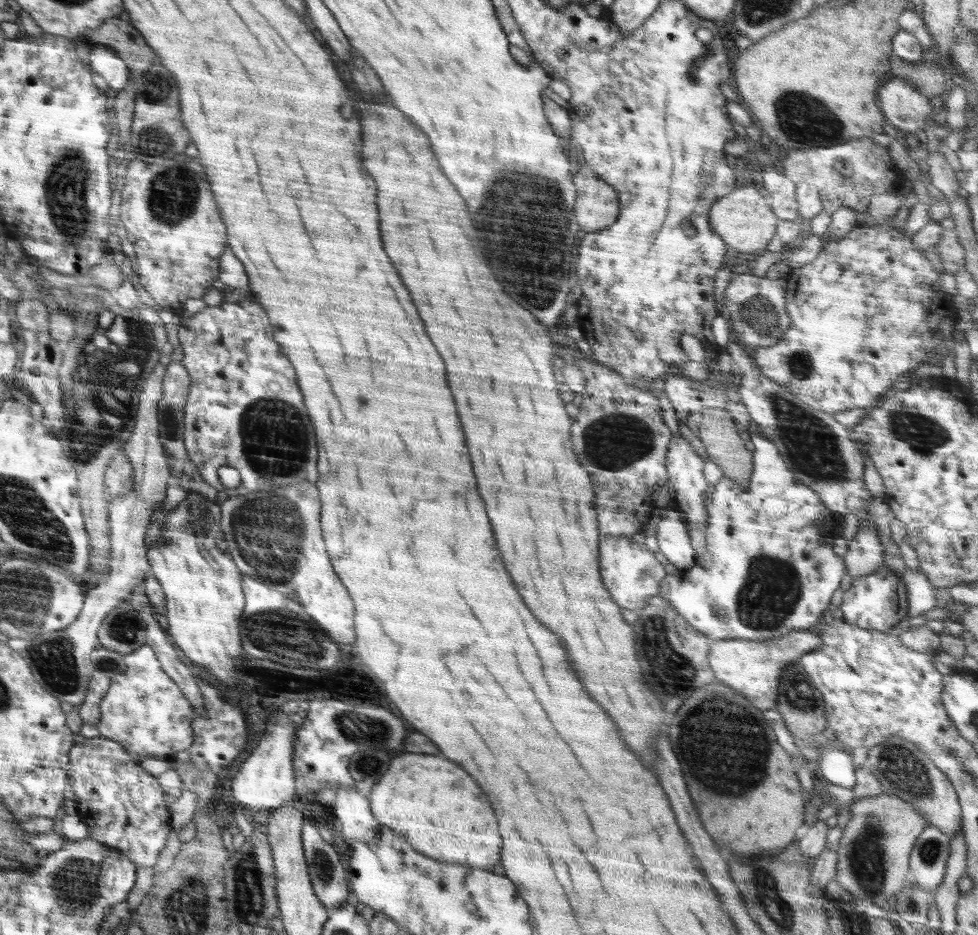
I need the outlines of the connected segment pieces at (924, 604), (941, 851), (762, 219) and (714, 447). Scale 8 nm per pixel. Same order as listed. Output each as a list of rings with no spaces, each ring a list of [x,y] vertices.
[[[906,568],[902,581],[907,589],[909,604],[908,618],[922,615],[935,607],[933,585],[928,582],[924,573],[920,570]]]
[[[935,825],[924,827],[909,856],[910,875],[917,887],[936,891],[946,874],[950,840]]]
[[[752,185],[737,186],[730,194],[719,198],[709,210],[709,221],[712,230],[727,244],[730,250],[743,253],[756,253],[765,249],[776,236],[776,224],[779,219],[770,208],[768,196],[764,191]]]
[[[708,407],[702,409],[700,417],[702,420],[698,437],[707,452],[708,460],[711,460],[721,468],[724,477],[730,478],[730,480],[742,485],[742,487],[748,487],[751,474],[753,473],[753,456],[752,452],[744,447],[744,440],[738,434],[736,423],[734,423],[730,412],[727,409]]]

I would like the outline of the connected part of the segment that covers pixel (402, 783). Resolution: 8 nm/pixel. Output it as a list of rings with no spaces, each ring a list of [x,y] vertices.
[[[444,756],[394,758],[367,799],[376,820],[398,832],[420,854],[484,870],[492,870],[500,860],[502,840],[488,798],[462,768]]]

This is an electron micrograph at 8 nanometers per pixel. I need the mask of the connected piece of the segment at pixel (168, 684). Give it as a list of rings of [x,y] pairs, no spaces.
[[[146,644],[140,647],[123,656],[125,670],[111,679],[108,693],[100,704],[101,718],[96,730],[101,736],[121,743],[137,762],[155,757],[172,759],[175,753],[186,751],[194,740],[192,706],[162,670],[152,647]]]

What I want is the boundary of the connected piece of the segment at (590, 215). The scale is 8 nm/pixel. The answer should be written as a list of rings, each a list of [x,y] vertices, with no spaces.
[[[587,166],[573,176],[577,198],[574,215],[580,230],[586,233],[604,230],[620,214],[620,201],[614,187],[602,181]]]

